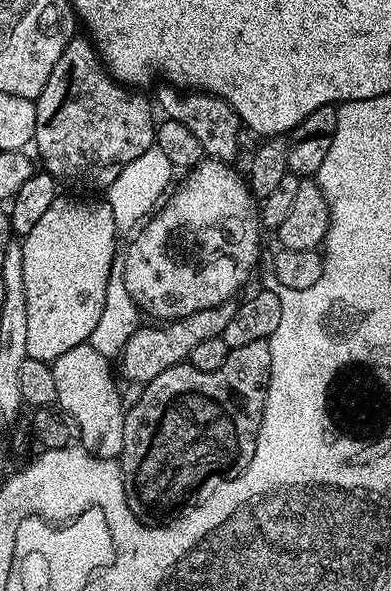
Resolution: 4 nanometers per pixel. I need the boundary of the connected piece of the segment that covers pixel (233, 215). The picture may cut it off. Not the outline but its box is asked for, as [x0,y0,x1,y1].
[120,158,264,322]

